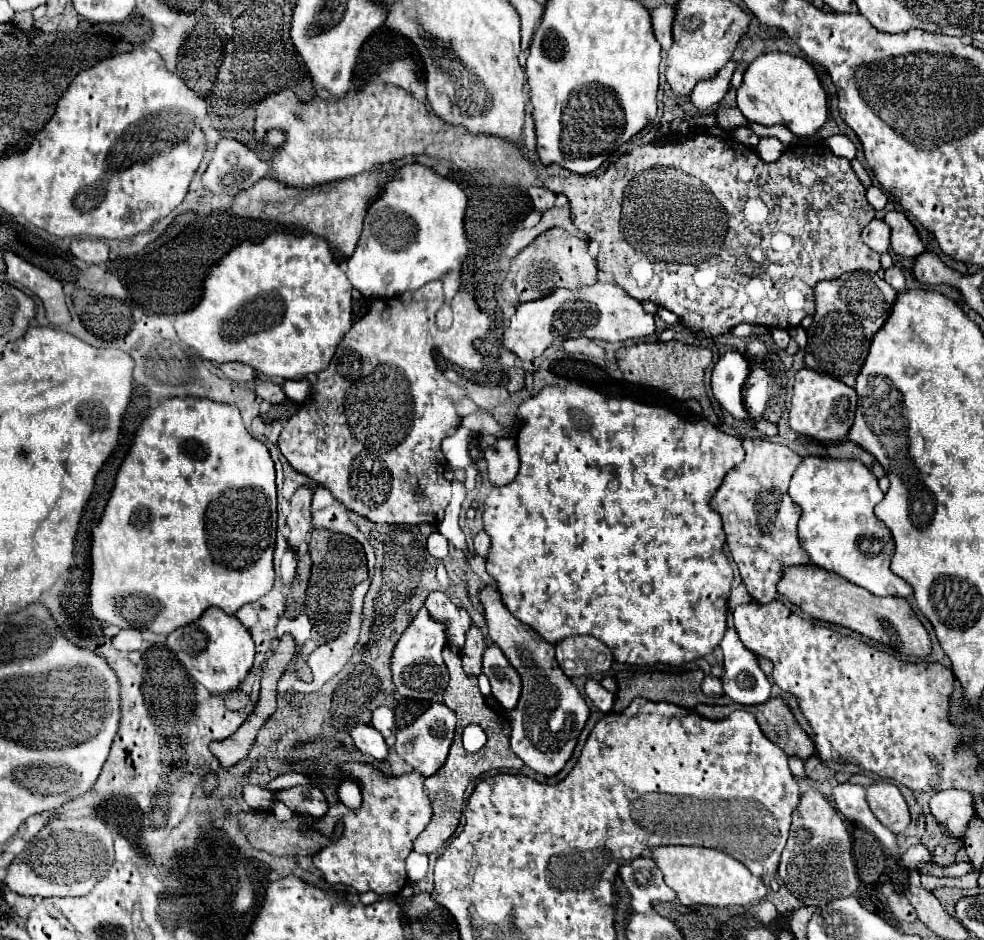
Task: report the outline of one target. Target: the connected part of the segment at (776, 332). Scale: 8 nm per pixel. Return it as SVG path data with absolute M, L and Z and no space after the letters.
M772 328L769 331L772 342L779 348L787 348L791 336L786 329Z

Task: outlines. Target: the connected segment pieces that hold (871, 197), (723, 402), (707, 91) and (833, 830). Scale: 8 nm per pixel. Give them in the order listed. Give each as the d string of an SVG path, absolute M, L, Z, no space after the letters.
M870 186L870 188L866 190L866 200L868 200L868 204L870 204L874 210L884 210L884 206L886 206L886 202L888 202L886 194L884 194L880 188L874 188L874 186Z
M726 352L712 370L712 392L724 410L734 418L746 420L748 414L742 404L742 386L748 376L748 362L740 352Z
M728 62L712 80L698 82L694 92L690 94L690 102L702 112L718 106L718 102L724 98L724 94L730 88L730 78L732 78L734 66L736 66L734 62Z
M810 788L800 796L798 808L792 812L792 826L790 826L790 836L788 844L782 852L782 860L778 866L778 876L784 880L784 886L792 892L794 898L798 898L806 906L824 906L836 898L846 898L856 892L860 886L854 860L852 860L852 834L850 826L844 820L844 816L816 790Z

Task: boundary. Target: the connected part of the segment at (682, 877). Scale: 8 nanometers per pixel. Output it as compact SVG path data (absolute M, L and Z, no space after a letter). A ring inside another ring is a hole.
M658 846L650 850L650 856L664 874L664 882L678 894L678 900L684 906L746 906L766 896L766 886L762 880L750 874L744 864L720 850L700 846Z

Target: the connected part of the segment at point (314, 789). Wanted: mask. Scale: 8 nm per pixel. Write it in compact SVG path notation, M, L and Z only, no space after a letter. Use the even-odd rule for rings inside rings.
M314 784L280 790L274 796L274 802L284 802L292 812L310 814L314 818L322 818L328 812L328 800L324 792Z

